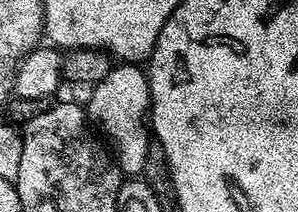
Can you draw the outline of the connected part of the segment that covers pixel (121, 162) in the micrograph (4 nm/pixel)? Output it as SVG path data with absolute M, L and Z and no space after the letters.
M120 63L119 65L112 67L109 74L105 76L103 80L97 82L97 85L88 91L88 94L88 121L103 135L104 141L107 143L108 149L111 151L117 167L121 169L122 175L144 175L147 156L149 155L149 147L151 145L151 126L147 121L151 114L148 75L138 65L132 63Z

